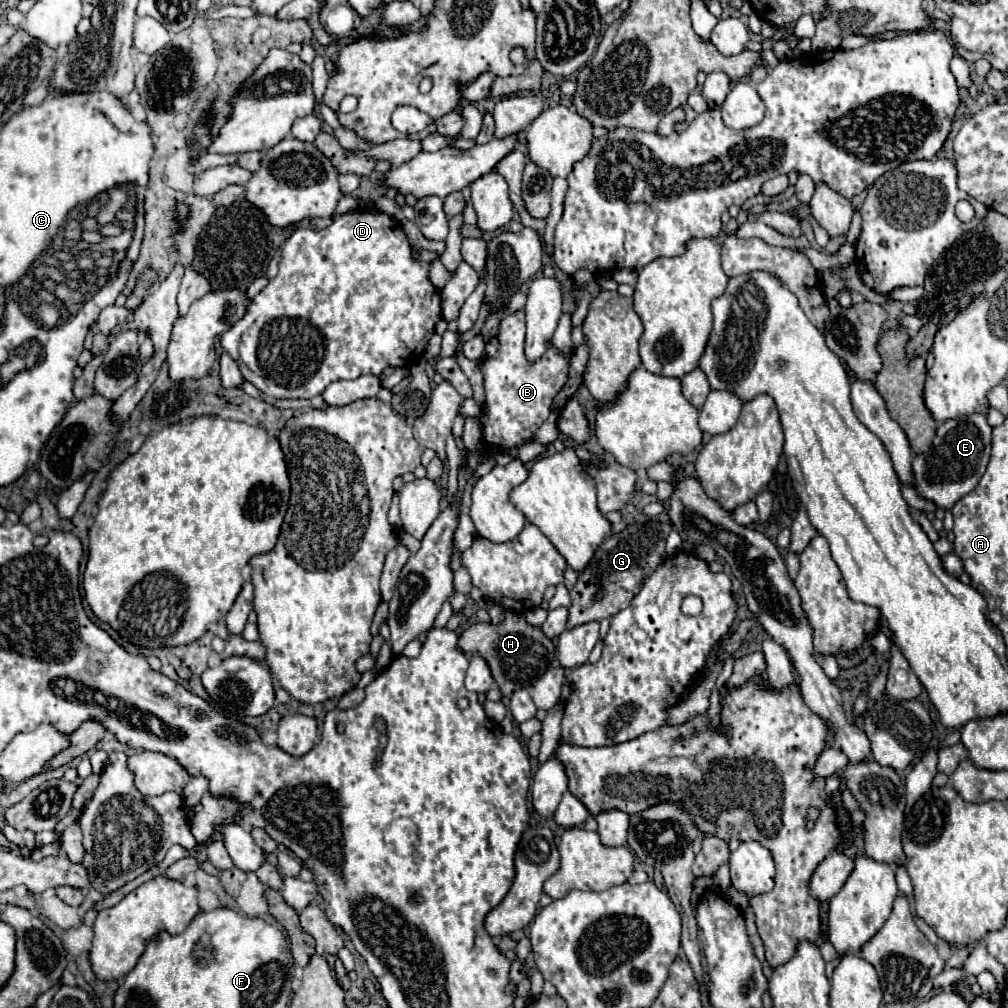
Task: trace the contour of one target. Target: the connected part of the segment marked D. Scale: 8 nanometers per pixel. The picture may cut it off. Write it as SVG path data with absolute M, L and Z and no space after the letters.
M358 208L358 210L352 210L348 214L334 218L334 222L326 230L320 230L320 232L312 232L308 228L298 228L282 246L282 260L280 260L278 274L268 282L268 286L256 298L252 298L246 316L242 320L238 320L228 332L224 332L220 336L220 342L228 354L232 352L236 364L240 366L242 376L248 382L252 382L260 392L264 392L266 396L274 396L274 398L294 400L294 398L314 398L314 396L322 394L328 384L332 384L336 380L354 380L364 374L380 376L382 370L388 366L410 368L424 354L424 348L426 348L428 340L432 338L434 328L440 320L442 320L442 294L430 282L430 264L414 258L412 246L404 234L400 222L380 210L368 210L368 208L360 210Z

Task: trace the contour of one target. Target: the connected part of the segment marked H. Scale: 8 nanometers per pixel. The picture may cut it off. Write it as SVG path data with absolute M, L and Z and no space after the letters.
M510 610L506 612L500 624L476 622L468 626L458 640L458 646L466 654L478 652L488 662L492 676L496 684L500 686L504 698L510 698L512 692L520 688L530 688L558 658L558 648L554 640L548 638L540 626L528 624L528 620L522 614L516 614Z

